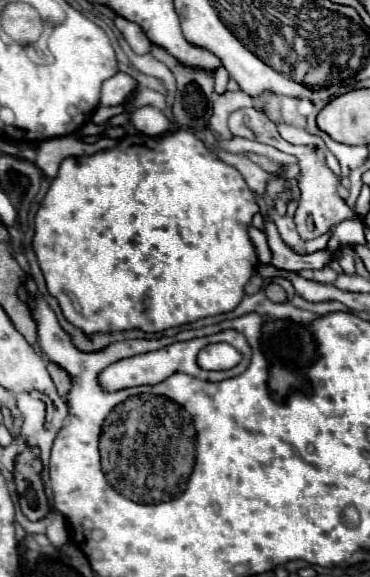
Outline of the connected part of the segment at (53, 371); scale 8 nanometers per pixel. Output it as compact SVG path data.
M48 362L48 372L50 372L50 376L52 376L52 380L54 380L56 388L58 388L58 394L64 398L68 394L68 390L70 390L70 376L68 376L68 372L64 372L60 366L56 366L52 362Z

